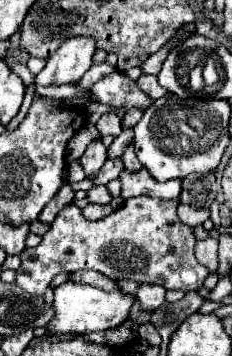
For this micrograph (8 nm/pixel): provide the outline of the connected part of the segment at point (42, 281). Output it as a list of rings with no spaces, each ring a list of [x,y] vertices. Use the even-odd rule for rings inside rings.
[[[134,197],[100,221],[84,219],[82,209],[70,203],[56,215],[42,243],[20,253],[22,267],[18,269],[16,283],[26,289],[26,293],[44,295],[58,273],[94,269],[110,279],[132,279],[136,283],[162,285],[164,289],[196,291],[210,271],[194,257],[196,237],[192,229],[178,219],[178,203],[178,199],[162,201],[156,197]]]

